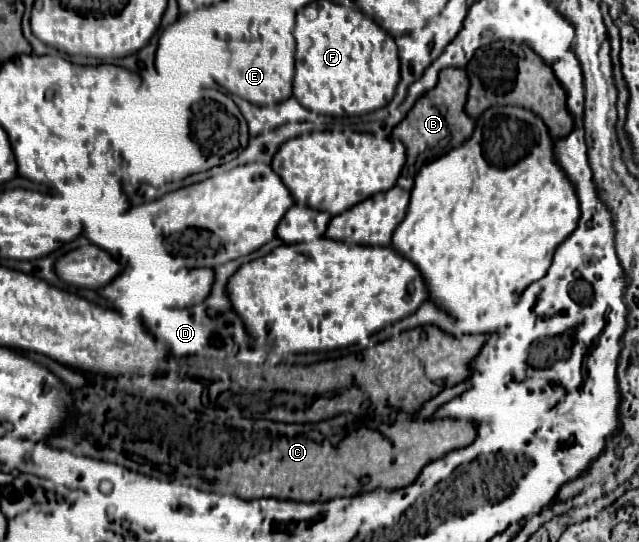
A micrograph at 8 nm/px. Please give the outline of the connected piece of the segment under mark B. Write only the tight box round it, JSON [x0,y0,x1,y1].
[390,68,474,176]

